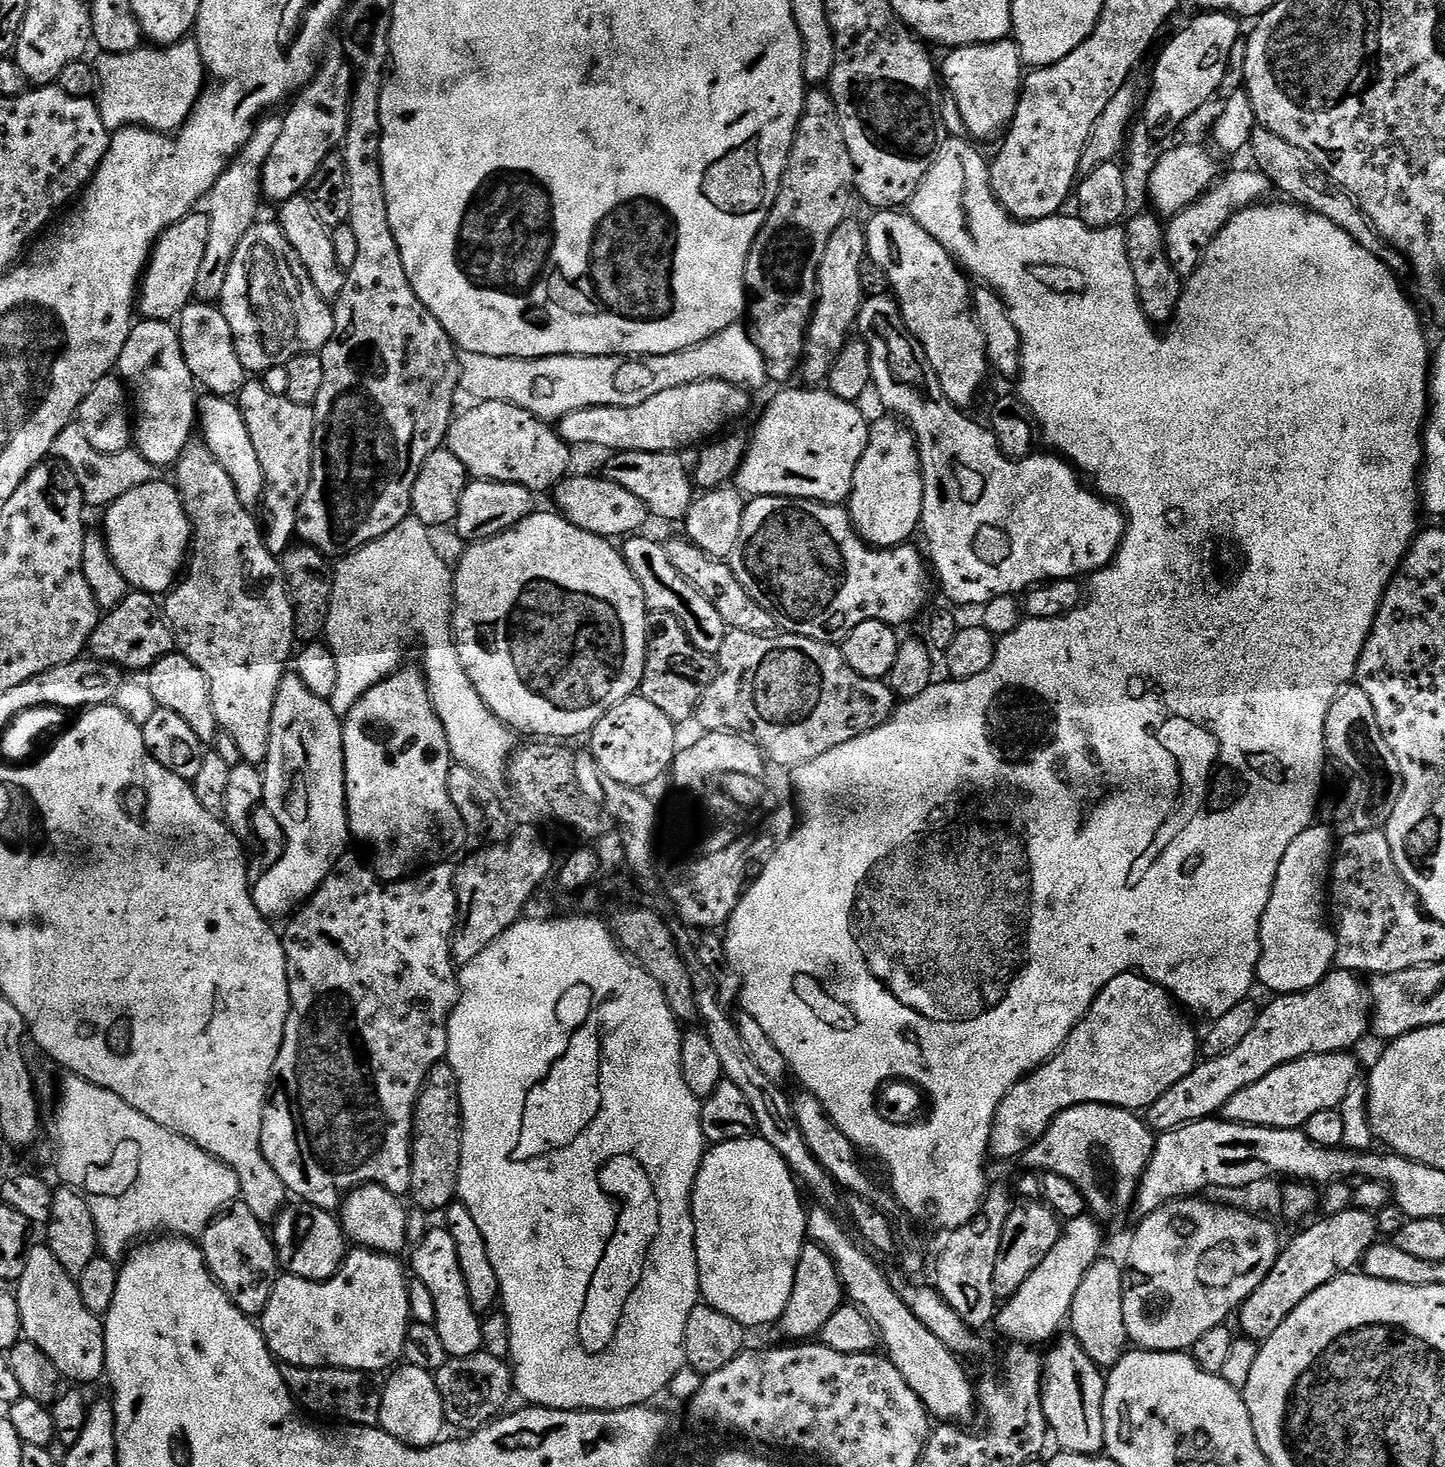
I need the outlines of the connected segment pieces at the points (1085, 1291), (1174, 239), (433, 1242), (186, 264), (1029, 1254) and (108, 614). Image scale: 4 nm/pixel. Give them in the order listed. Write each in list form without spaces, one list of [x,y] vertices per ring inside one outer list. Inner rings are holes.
[[[1097,1258],[1090,1270],[1086,1270],[1086,1278],[1082,1278],[1078,1294],[1074,1294],[1070,1332],[1098,1367],[1110,1370],[1124,1357],[1124,1353],[1129,1351],[1130,1341],[1122,1314],[1126,1281],[1115,1262],[1104,1259]]]
[[[1257,170],[1232,172],[1229,176],[1223,176],[1221,175],[1212,187],[1207,188],[1194,202],[1183,205],[1179,209],[1181,212],[1172,221],[1167,221],[1164,229],[1166,254],[1170,257],[1170,266],[1174,266],[1174,270],[1182,278],[1194,275],[1204,256],[1204,251],[1214,242],[1217,234],[1232,221],[1232,217],[1237,212],[1261,203],[1265,199],[1264,195],[1268,190],[1270,191],[1267,177]]]
[[[437,1226],[432,1228],[420,1241],[411,1249],[412,1252],[412,1268],[410,1264],[410,1272],[413,1277],[420,1279],[422,1287],[428,1291],[428,1296],[432,1299],[432,1312],[436,1315],[434,1319],[434,1327],[438,1338],[442,1338],[442,1346],[446,1346],[449,1357],[457,1356],[458,1358],[466,1358],[470,1354],[481,1351],[484,1347],[482,1338],[481,1313],[474,1310],[474,1306],[470,1302],[470,1294],[466,1294],[466,1278],[462,1278],[462,1266],[458,1266],[458,1250],[454,1246],[454,1238],[450,1238],[447,1228]]]
[[[204,210],[189,212],[159,236],[138,289],[138,312],[143,319],[172,322],[188,304],[193,303],[194,281],[198,279],[209,238],[210,218]]]
[[[1020,1202],[1013,1207],[1012,1213],[1006,1218],[1006,1226],[1002,1230],[1002,1246],[998,1250],[998,1258],[994,1262],[994,1294],[998,1298],[1013,1296],[1018,1290],[1018,1286],[1022,1286],[1022,1282],[1026,1282],[1026,1278],[1030,1278],[1030,1274],[1034,1274],[1034,1270],[1042,1262],[1042,1258],[1046,1258],[1046,1254],[1050,1254],[1051,1248],[1054,1247],[1054,1242],[1058,1242],[1061,1227],[1061,1221],[1056,1213],[1043,1203]]]
[[[129,591],[128,597],[117,608],[105,611],[100,617],[100,625],[92,632],[86,645],[87,651],[95,659],[115,664],[121,670],[143,673],[162,658],[177,651],[176,636],[172,627],[158,611],[153,593]]]

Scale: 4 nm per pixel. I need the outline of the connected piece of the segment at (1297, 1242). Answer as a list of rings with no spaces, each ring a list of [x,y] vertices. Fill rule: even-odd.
[[[1355,1206],[1344,1208],[1341,1212],[1336,1212],[1333,1216],[1328,1216],[1325,1220],[1320,1220],[1317,1224],[1302,1229],[1289,1244],[1287,1241],[1281,1247],[1270,1274],[1266,1274],[1266,1278],[1262,1278],[1258,1290],[1254,1290],[1254,1294],[1250,1294],[1250,1298],[1246,1298],[1244,1303],[1240,1305],[1238,1317],[1240,1316],[1240,1328],[1244,1331],[1241,1333],[1249,1340],[1257,1342],[1267,1340],[1268,1336],[1274,1334],[1274,1330],[1278,1330],[1278,1326],[1282,1326],[1282,1322],[1302,1301],[1310,1298],[1310,1294],[1314,1294],[1314,1290],[1326,1286],[1334,1278],[1349,1275],[1355,1269],[1352,1267],[1355,1264],[1357,1267],[1363,1261],[1365,1254],[1372,1249],[1377,1240],[1378,1229],[1375,1215]]]

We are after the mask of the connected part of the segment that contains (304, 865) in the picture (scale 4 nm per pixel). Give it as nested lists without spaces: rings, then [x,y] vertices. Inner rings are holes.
[[[285,674],[278,686],[278,694],[274,698],[274,714],[270,718],[270,750],[268,751],[267,760],[262,765],[262,771],[264,773],[263,807],[266,809],[267,815],[276,820],[278,826],[282,826],[284,831],[284,843],[282,845],[284,857],[273,868],[266,869],[261,874],[260,881],[255,881],[252,884],[252,901],[254,906],[258,906],[258,910],[266,918],[284,915],[284,917],[287,917],[289,914],[295,913],[307,901],[308,897],[319,890],[324,879],[332,872],[332,867],[349,851],[348,840],[350,841],[348,808],[344,805],[344,799],[346,798],[346,790],[344,789],[344,725],[341,717],[337,716],[336,711],[333,710],[331,703],[310,694],[310,690],[303,684],[302,678],[298,678],[295,674]]]

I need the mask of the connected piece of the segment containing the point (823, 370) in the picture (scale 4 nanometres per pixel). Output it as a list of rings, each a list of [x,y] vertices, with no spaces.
[[[849,218],[840,223],[838,230],[830,234],[830,242],[826,242],[826,254],[822,254],[818,270],[816,308],[808,323],[808,336],[804,339],[804,359],[798,369],[799,375],[804,375],[805,385],[820,386],[827,381],[838,354],[857,327],[862,301],[866,296],[864,284],[860,281],[860,271],[866,265],[868,255],[868,239],[864,230],[865,225],[861,221],[859,224],[855,218]]]

